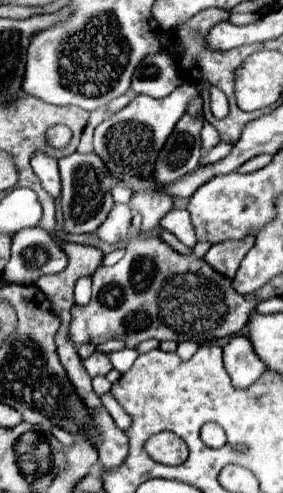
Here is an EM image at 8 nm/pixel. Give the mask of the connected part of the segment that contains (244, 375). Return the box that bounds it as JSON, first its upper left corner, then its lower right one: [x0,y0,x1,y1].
[223,335,267,389]

